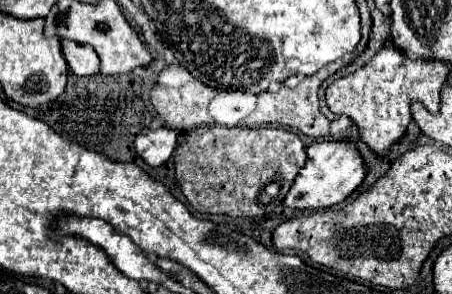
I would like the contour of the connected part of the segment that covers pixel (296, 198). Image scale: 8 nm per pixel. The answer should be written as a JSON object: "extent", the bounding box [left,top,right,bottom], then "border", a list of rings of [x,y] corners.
{"extent":[284,141,366,209],"border":[[[322,141],[306,147],[306,165],[294,179],[290,191],[284,197],[284,205],[290,209],[326,209],[342,203],[366,175],[364,161],[356,147],[346,141]]]}

